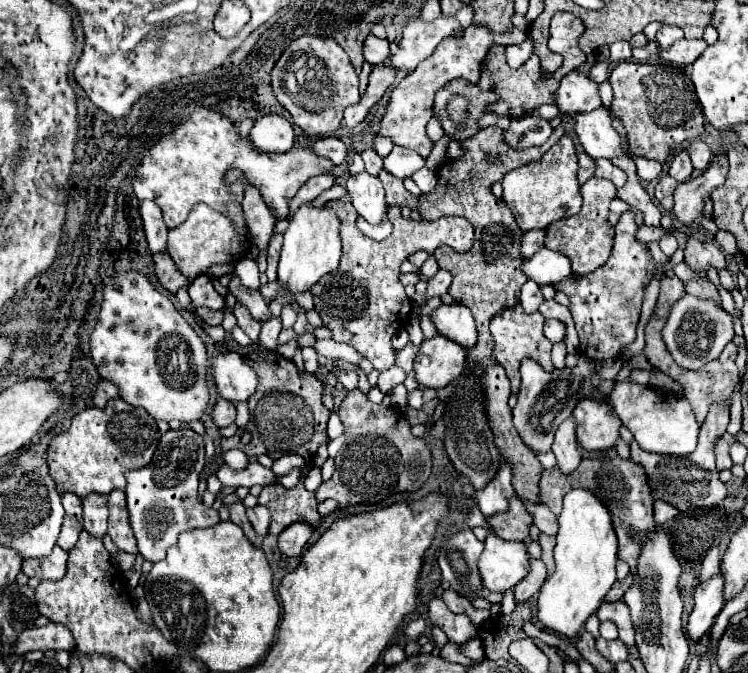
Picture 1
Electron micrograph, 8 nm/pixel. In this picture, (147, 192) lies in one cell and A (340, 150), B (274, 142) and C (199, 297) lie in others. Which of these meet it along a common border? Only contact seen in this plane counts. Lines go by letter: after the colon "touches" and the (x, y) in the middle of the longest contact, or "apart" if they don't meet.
A: touches (322, 156)
B: touches (265, 152)
C: apart

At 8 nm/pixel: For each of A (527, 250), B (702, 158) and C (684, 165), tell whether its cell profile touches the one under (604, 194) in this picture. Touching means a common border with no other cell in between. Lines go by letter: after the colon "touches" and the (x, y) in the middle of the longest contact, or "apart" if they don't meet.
A: touches (544, 237)
B: apart
C: apart

